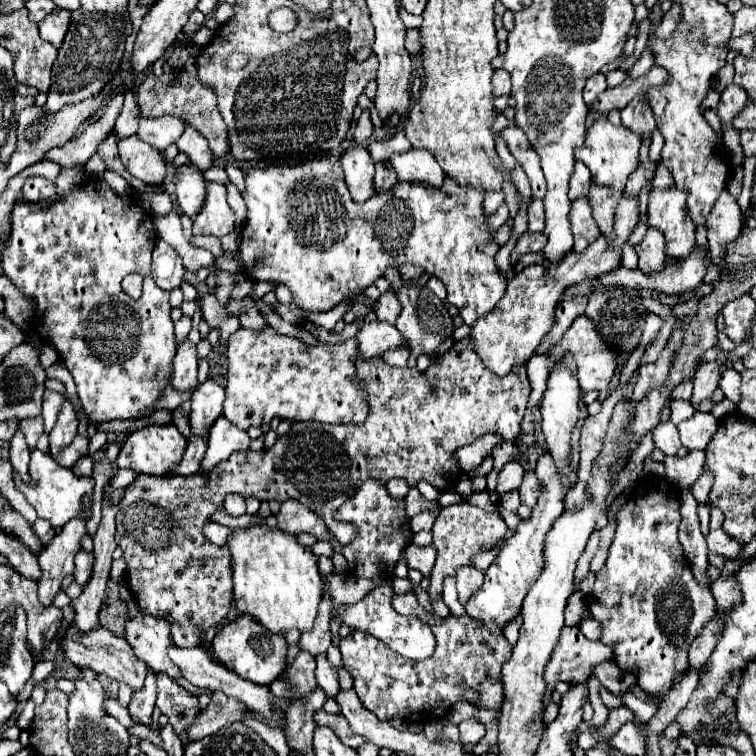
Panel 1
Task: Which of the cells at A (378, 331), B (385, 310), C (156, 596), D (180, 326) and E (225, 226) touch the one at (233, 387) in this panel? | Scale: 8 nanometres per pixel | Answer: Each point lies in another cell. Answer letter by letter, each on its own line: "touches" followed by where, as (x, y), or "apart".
A: touches (356, 346)
B: apart
C: touches (341, 423)
D: apart
E: apart

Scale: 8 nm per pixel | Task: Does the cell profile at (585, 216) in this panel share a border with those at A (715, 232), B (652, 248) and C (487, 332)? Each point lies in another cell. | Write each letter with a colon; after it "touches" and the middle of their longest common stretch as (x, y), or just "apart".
A: apart
B: apart
C: touches (587, 246)

